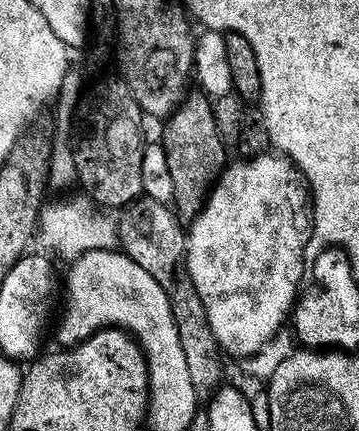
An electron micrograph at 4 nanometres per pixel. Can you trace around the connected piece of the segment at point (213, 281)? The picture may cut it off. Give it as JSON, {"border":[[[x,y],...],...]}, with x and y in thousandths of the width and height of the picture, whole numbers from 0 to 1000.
{"border":[[[735,353],[716,357],[705,367],[641,374],[616,399],[616,411],[604,415],[602,432],[582,443],[582,459],[571,469],[568,483],[554,492],[554,501],[540,506],[521,524],[521,550],[515,557],[515,610],[526,624],[532,650],[543,659],[543,677],[554,677],[554,696],[565,696],[565,715],[577,715],[577,733],[588,752],[588,770],[599,770],[604,800],[616,805],[630,824],[671,821],[691,826],[721,817],[733,798],[755,791],[797,754],[833,680],[833,661],[841,657],[844,638],[855,626],[850,599],[850,568],[866,561],[866,497],[855,485],[855,425],[838,408],[819,376],[797,367],[780,353]]]}

